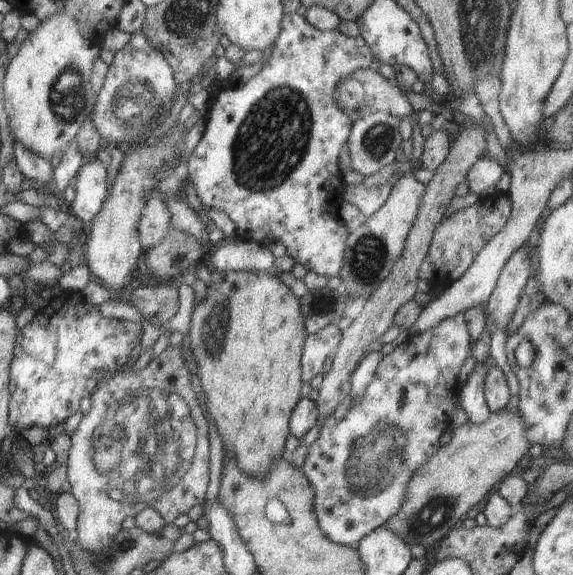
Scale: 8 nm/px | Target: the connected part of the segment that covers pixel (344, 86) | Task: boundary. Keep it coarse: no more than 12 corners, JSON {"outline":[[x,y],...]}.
{"outline":[[372,68],[340,79],[334,95],[353,122],[378,111],[404,120],[407,96]]}

